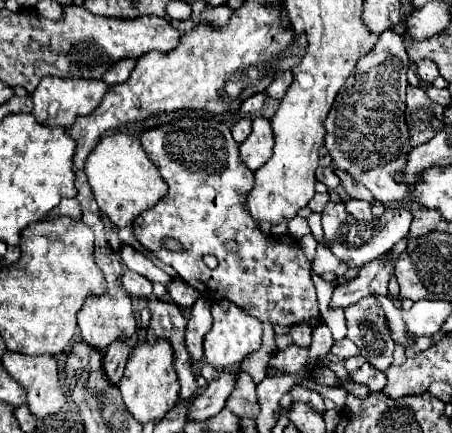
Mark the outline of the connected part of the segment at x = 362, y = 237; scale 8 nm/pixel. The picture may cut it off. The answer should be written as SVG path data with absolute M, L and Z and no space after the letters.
M326 205L326 209L322 211L322 227L324 227L324 237L330 243L330 251L340 261L346 261L348 267L364 265L388 253L400 239L408 235L410 223L412 223L412 213L402 207L386 209L382 217L374 217L368 221L352 219L352 215L346 213L344 205Z

